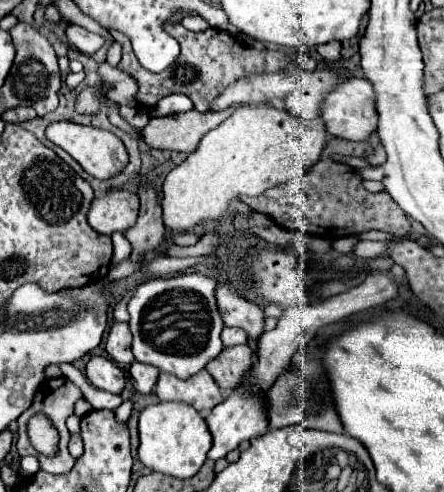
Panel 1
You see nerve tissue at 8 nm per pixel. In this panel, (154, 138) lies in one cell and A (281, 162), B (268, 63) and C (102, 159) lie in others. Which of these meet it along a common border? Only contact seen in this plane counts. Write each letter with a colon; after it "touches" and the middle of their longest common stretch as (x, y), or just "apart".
A: touches (210, 130)
B: touches (200, 111)
C: apart

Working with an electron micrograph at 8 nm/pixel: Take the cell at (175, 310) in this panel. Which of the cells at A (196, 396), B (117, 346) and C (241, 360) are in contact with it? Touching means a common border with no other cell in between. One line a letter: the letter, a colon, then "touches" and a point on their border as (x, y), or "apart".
A: touches (182, 377)
B: touches (131, 341)
C: touches (214, 358)

